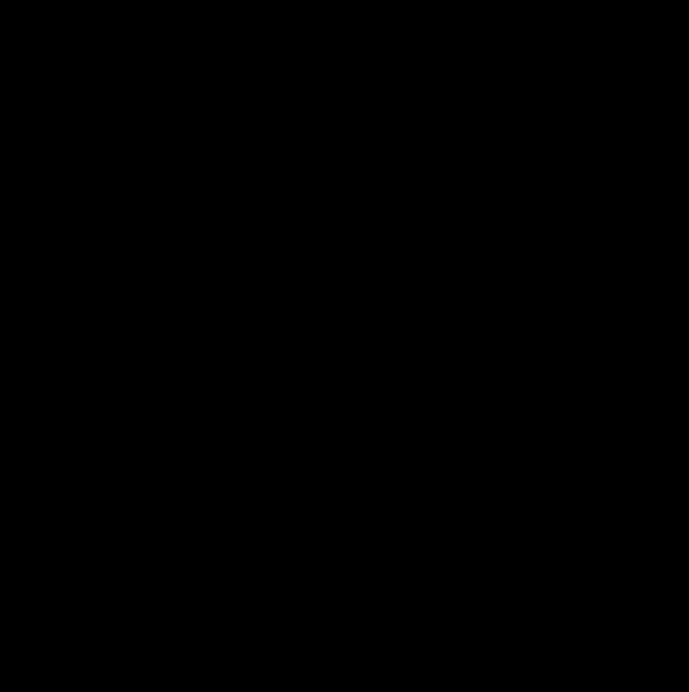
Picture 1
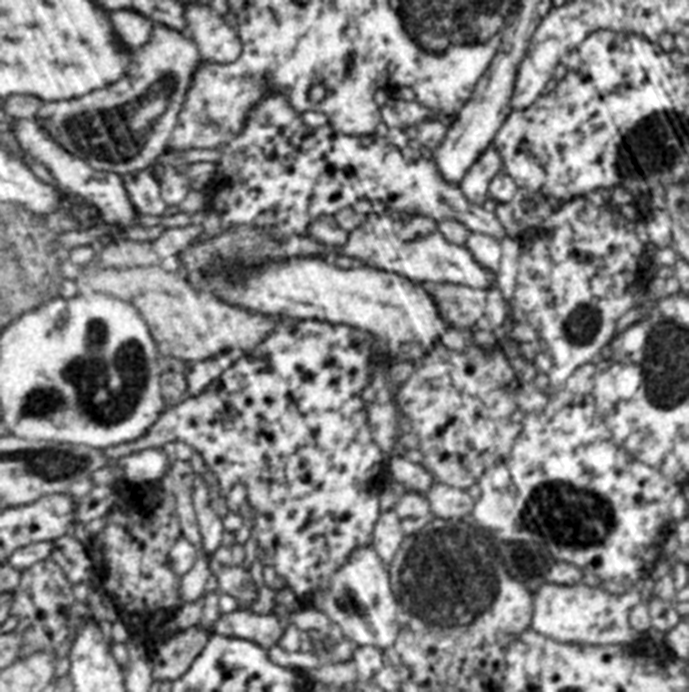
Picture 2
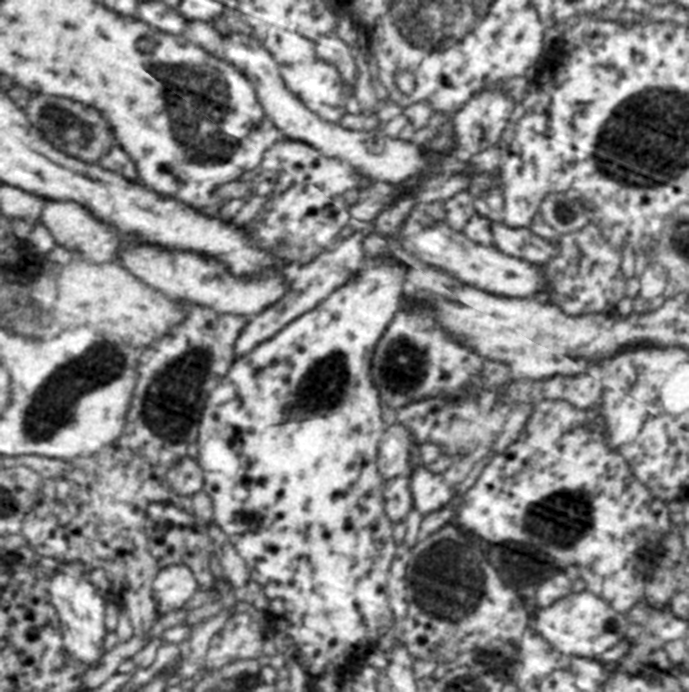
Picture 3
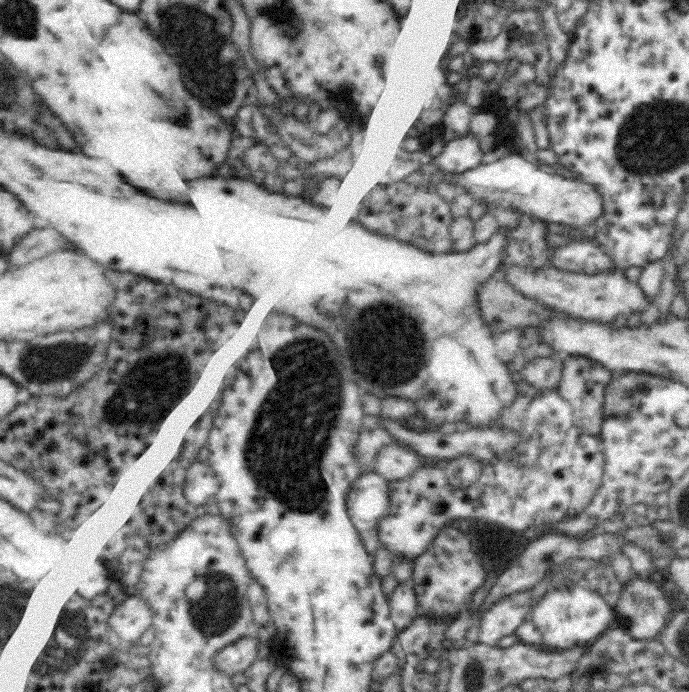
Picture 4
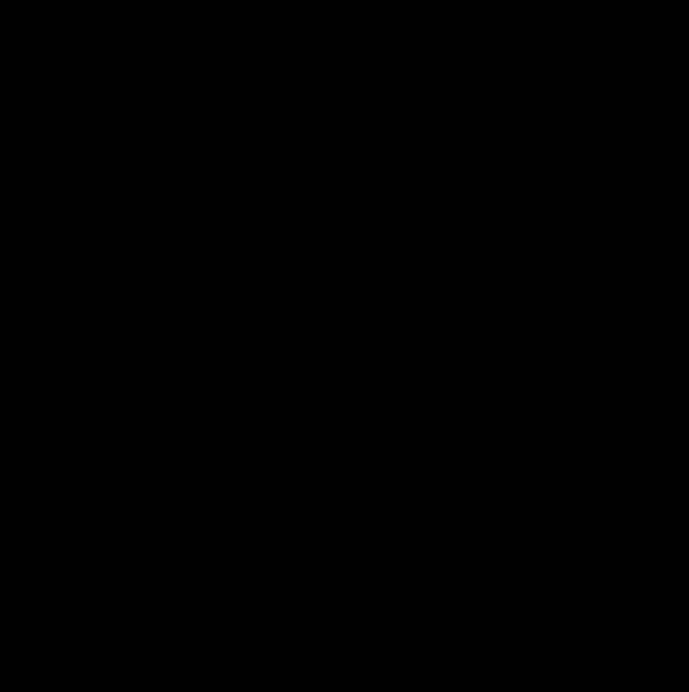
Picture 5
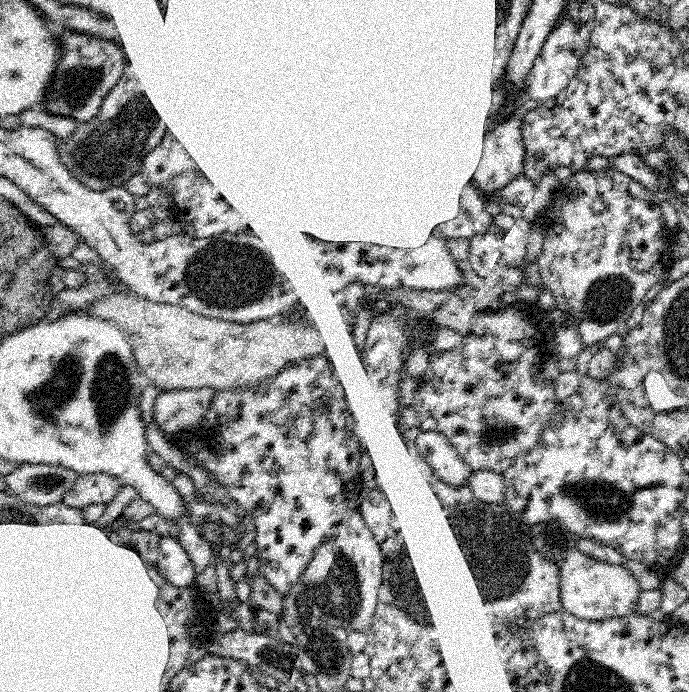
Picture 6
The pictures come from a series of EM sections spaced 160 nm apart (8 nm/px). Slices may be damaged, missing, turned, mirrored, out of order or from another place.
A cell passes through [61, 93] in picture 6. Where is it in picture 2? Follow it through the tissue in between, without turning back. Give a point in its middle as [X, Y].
[134, 29]

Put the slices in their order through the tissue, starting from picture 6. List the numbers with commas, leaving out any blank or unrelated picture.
6, 2, 3, 4

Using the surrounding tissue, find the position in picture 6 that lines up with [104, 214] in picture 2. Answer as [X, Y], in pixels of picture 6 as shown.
[86, 235]

